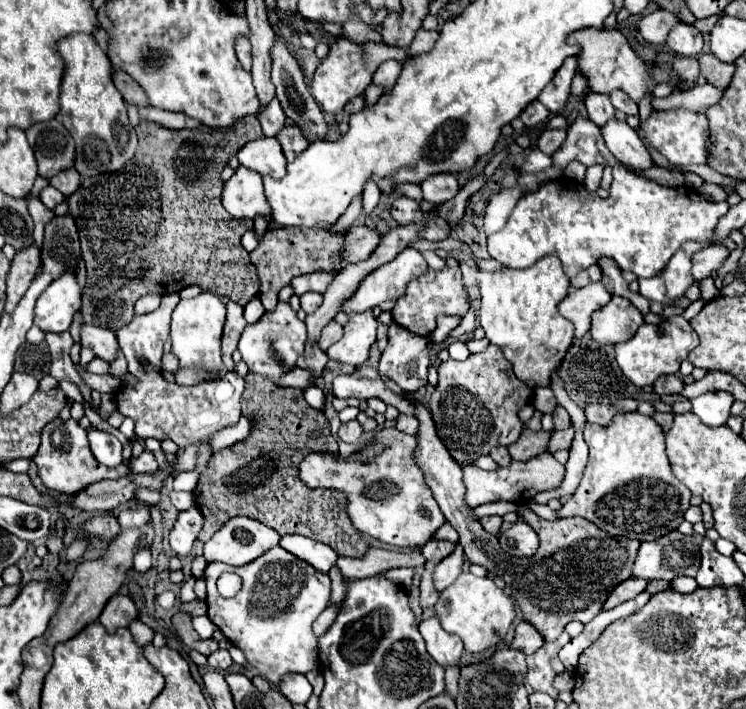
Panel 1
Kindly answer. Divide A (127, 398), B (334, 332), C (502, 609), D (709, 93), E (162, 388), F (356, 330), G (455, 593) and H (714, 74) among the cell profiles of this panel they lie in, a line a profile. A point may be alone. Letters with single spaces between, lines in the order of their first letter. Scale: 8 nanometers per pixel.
A E
B
C G
D
F
H

